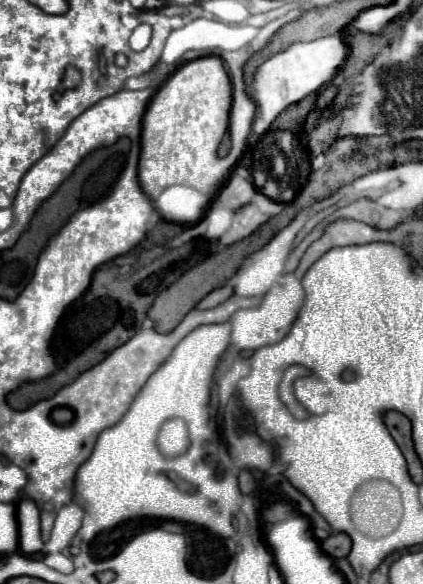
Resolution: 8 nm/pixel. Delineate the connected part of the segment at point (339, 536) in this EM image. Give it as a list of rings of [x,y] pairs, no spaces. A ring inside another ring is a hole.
[[[334,532],[334,534],[330,534],[326,540],[322,540],[320,544],[326,546],[326,554],[330,554],[330,558],[340,560],[340,558],[346,558],[346,556],[348,556],[350,546],[352,546],[352,540],[350,540],[348,534]]]

